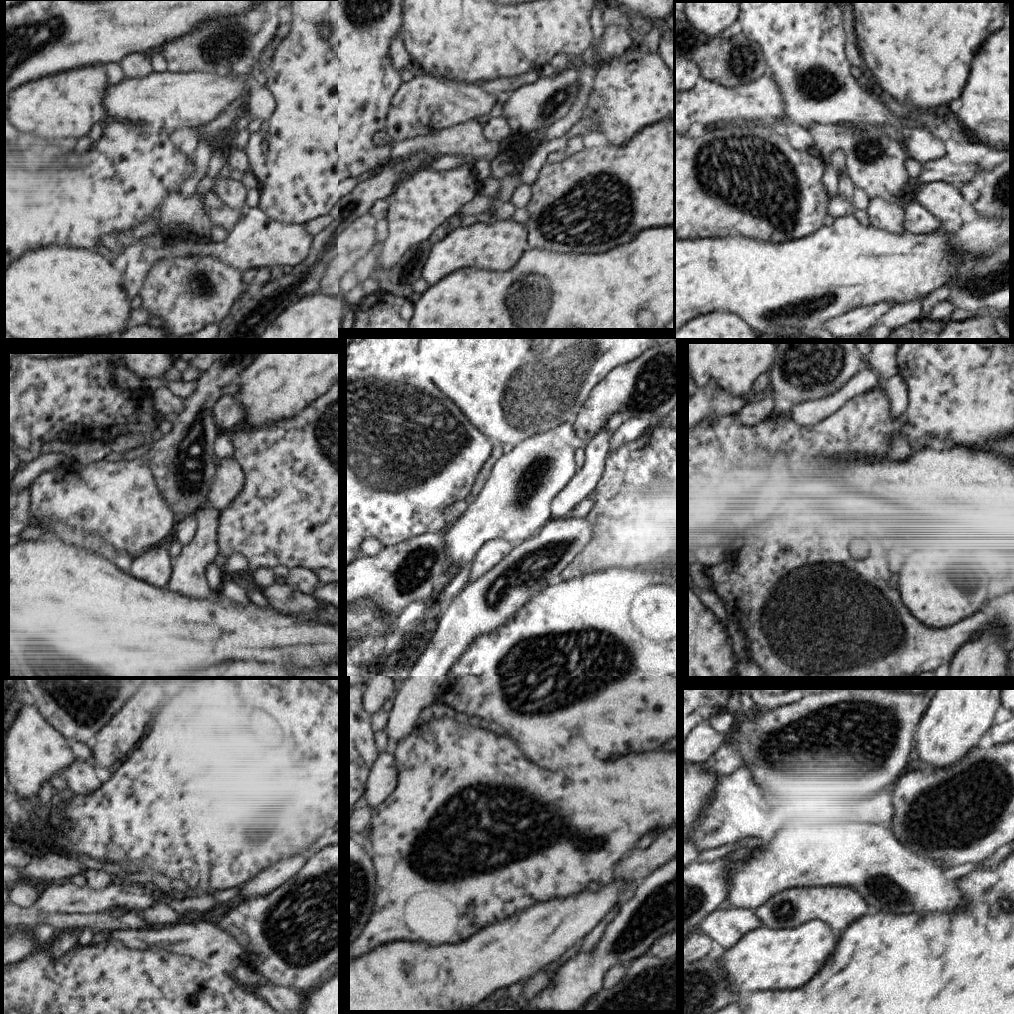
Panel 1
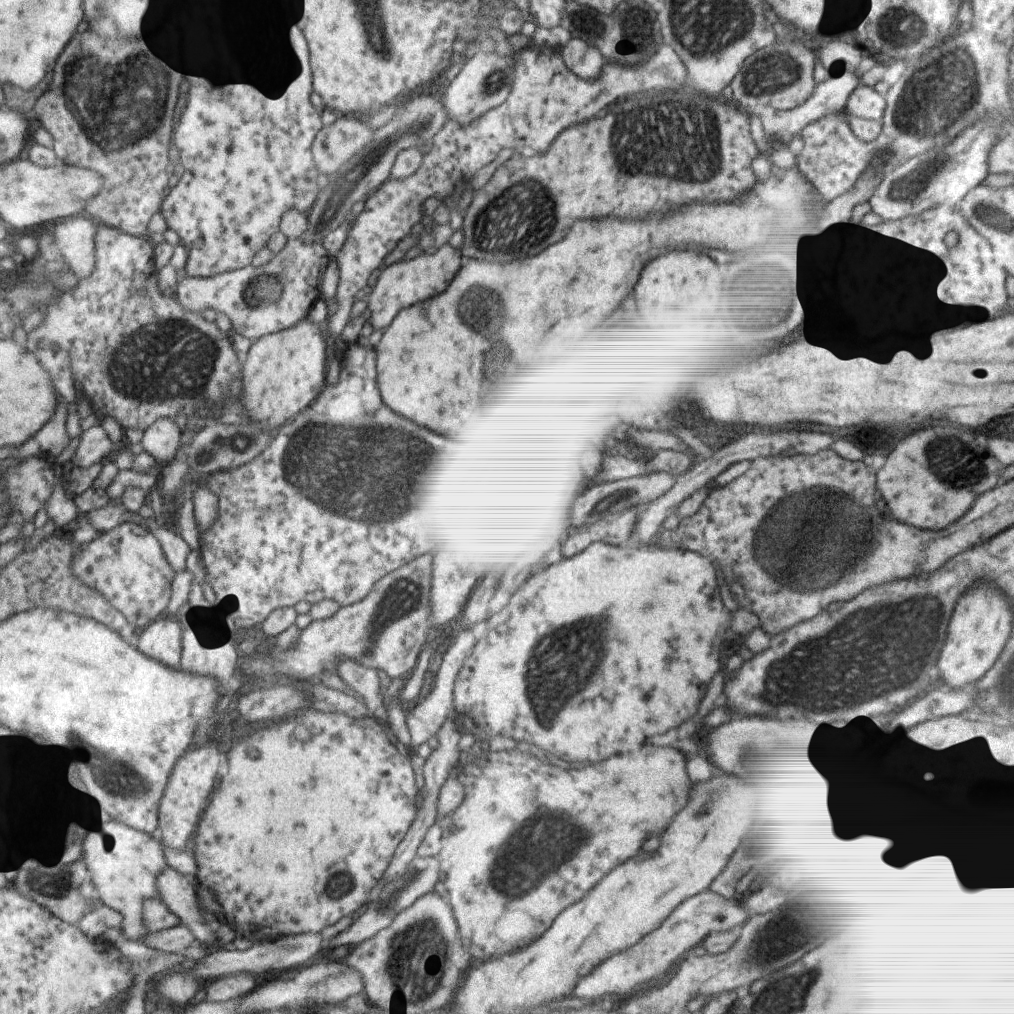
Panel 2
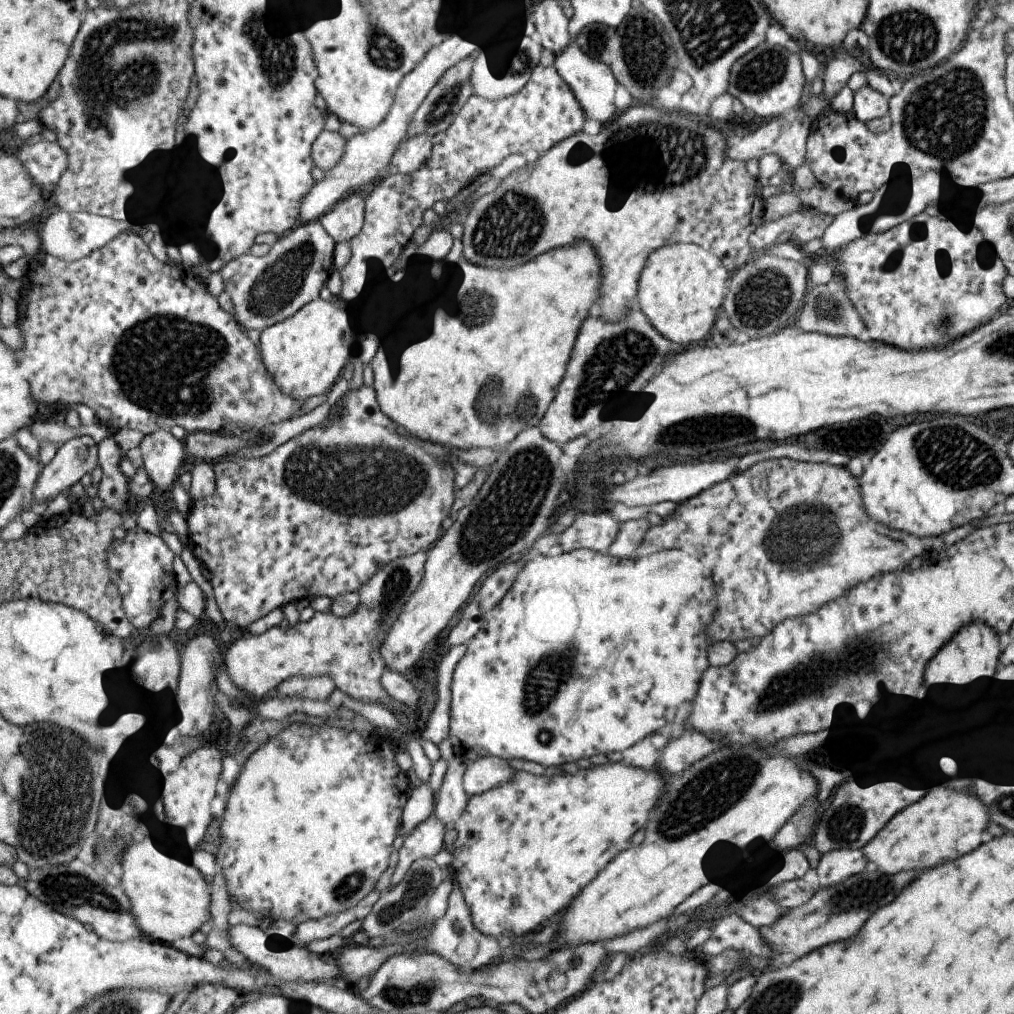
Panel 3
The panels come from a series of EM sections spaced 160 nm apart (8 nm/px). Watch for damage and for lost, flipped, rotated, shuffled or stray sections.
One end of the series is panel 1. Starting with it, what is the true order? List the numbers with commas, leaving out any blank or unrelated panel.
1, 2, 3

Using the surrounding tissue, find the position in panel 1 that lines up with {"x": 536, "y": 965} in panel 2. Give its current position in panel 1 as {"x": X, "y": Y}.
{"x": 443, "y": 956}

